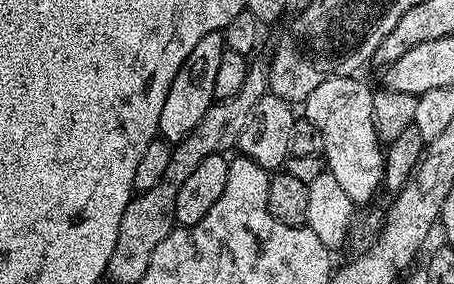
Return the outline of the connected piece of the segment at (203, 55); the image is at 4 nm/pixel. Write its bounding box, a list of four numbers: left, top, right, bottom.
[158,31,224,145]

